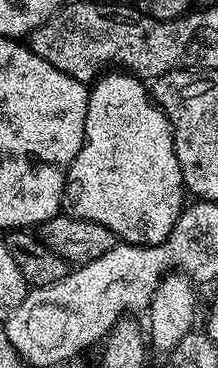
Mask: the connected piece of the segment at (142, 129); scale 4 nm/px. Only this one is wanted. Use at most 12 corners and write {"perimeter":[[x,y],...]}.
{"perimeter":[[123,69],[88,92],[63,210],[155,247],[185,206],[172,126]]}

